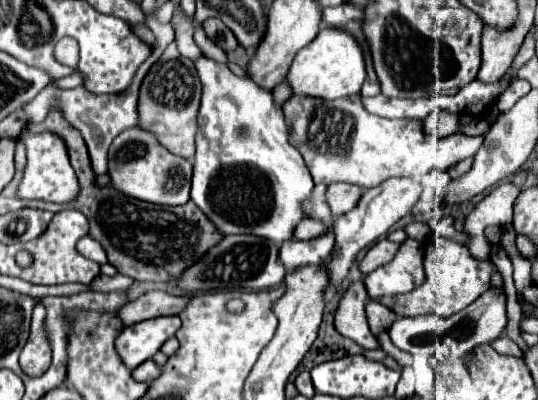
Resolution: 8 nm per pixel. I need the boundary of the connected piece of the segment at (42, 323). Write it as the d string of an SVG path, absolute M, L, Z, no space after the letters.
M36 307L32 319L32 331L19 358L21 368L28 375L42 375L50 367L52 349L50 341L46 339L44 327L46 327L46 311L42 311L42 307Z

